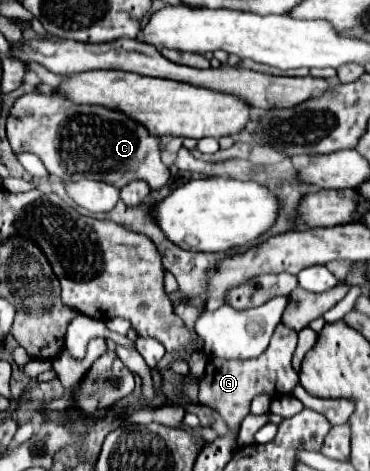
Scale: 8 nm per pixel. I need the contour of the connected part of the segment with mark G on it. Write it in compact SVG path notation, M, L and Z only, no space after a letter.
M279 324L271 336L267 350L253 360L221 360L215 356L209 358L205 376L199 382L199 402L217 410L225 418L229 428L237 428L241 420L249 414L249 404L253 396L263 392L271 396L293 392L293 386L299 380L297 372L291 366L295 346L297 346L297 332L285 328L285 324Z

